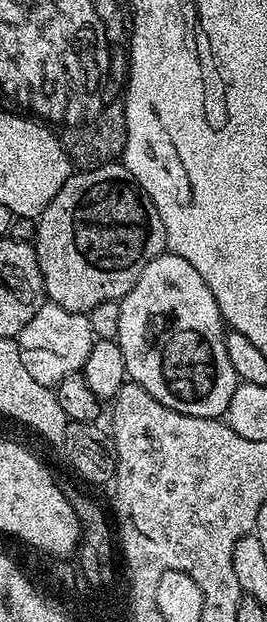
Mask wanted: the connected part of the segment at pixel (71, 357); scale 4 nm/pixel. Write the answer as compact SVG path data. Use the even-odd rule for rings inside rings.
M47 302L40 310L36 310L36 314L32 314L32 322L28 322L24 330L20 330L16 341L21 361L28 373L32 374L37 382L57 386L65 376L73 376L82 369L95 339L89 315L69 312Z

